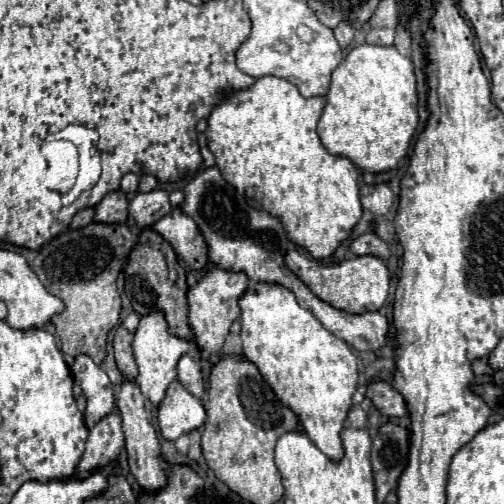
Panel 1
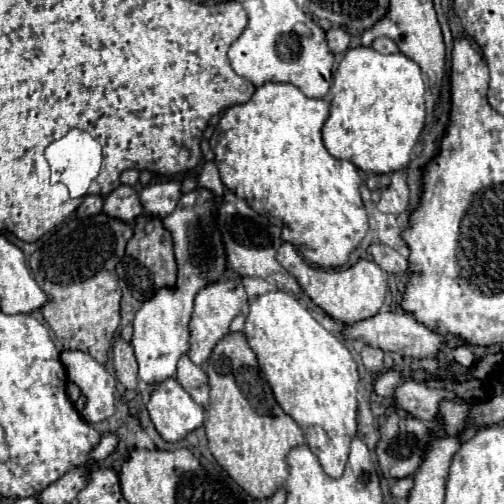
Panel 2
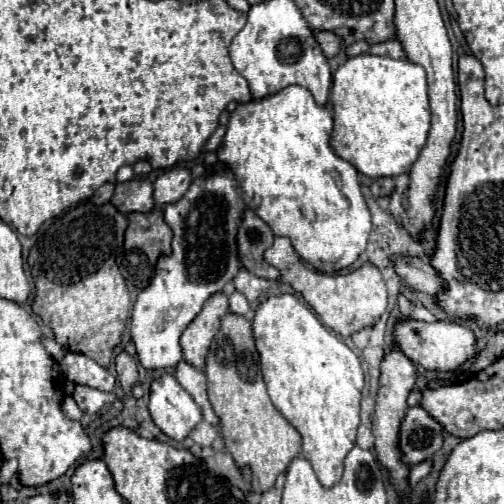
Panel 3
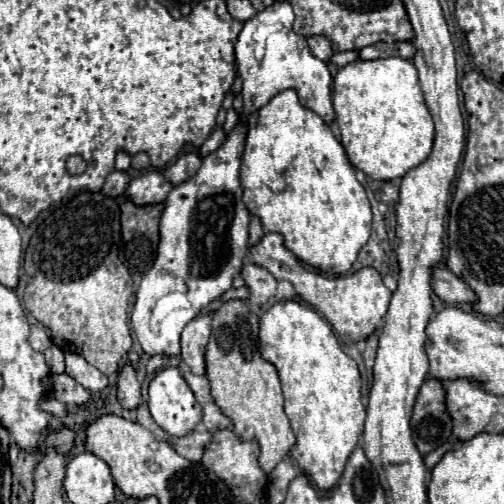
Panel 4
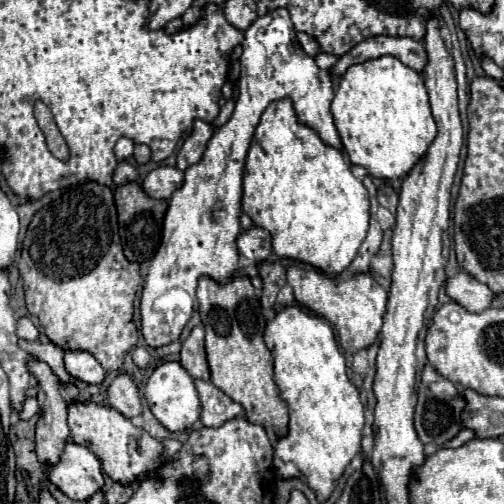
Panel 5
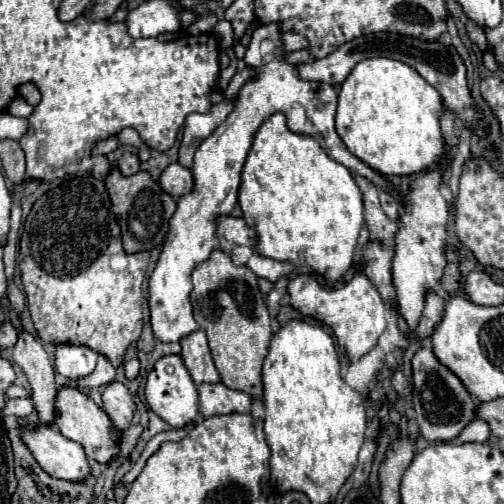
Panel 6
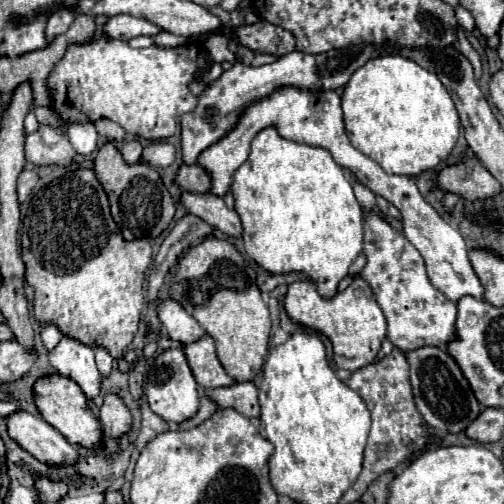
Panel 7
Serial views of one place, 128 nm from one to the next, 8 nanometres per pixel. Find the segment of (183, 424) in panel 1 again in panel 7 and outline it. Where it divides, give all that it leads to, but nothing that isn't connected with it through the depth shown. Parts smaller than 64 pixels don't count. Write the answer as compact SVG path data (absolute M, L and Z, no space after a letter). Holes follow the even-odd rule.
M182 348L164 350L162 354L156 356L154 366L148 372L146 398L148 398L148 404L150 404L152 412L156 412L160 418L164 418L172 426L192 418L198 412L198 400L200 400L198 384L192 376L192 370L188 366L188 360L186 360Z

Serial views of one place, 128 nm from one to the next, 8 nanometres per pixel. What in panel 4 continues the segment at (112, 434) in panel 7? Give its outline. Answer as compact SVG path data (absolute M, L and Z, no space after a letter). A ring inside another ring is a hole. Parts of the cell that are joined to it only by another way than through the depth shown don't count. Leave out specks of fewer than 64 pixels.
M126 364L120 370L116 398L122 404L122 408L126 408L126 410L136 410L138 404L140 404L140 384L138 384L136 372L134 372L134 368L130 364Z

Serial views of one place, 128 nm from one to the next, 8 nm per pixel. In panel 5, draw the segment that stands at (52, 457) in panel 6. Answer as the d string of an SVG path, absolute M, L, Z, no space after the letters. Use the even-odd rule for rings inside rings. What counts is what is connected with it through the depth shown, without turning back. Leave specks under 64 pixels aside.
M66 442L58 464L46 464L44 468L48 480L72 500L88 500L104 486L100 460L76 442Z

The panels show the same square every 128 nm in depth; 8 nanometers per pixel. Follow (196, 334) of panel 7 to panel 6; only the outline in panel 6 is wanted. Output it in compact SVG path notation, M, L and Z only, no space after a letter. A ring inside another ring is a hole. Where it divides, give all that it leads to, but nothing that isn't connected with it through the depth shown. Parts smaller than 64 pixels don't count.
M258 24L258 30L254 32L250 46L246 50L246 56L244 56L246 64L256 66L258 72L238 92L234 112L220 124L220 128L216 128L216 132L212 132L212 136L208 136L208 140L204 140L200 144L198 152L194 156L192 174L196 180L196 188L188 196L180 198L178 208L170 220L170 232L166 236L160 260L150 276L148 292L150 292L152 332L154 332L156 340L160 340L160 342L180 342L184 336L200 330L200 324L194 322L192 306L188 300L190 290L192 290L190 274L192 274L192 268L196 264L204 262L212 250L220 248L218 240L216 240L216 216L230 214L234 204L238 202L240 174L242 174L242 166L248 156L248 150L252 146L252 138L254 138L256 130L260 128L260 124L266 118L270 118L272 114L282 112L286 116L286 126L290 132L306 134L306 136L320 140L320 146L336 162L340 162L348 170L364 176L368 182L386 190L394 198L404 200L400 190L392 182L388 182L386 176L382 176L380 172L376 172L368 164L364 164L360 158L356 158L346 148L342 138L336 134L336 128L334 128L336 102L338 102L336 90L330 84L300 80L296 66L282 60L284 58L282 54L284 54L284 48L282 48L278 26L276 24ZM264 42L274 44L270 62L264 62L264 54L262 54Z

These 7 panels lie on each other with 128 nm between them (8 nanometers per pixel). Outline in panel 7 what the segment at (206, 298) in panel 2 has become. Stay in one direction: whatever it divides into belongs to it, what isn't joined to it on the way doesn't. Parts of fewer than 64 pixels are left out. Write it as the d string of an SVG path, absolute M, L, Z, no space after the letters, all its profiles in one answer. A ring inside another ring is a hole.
M204 336L204 340L198 340L196 344L184 346L184 354L200 388L218 388L236 384L236 380L230 378L222 368L216 356L214 340L210 336Z

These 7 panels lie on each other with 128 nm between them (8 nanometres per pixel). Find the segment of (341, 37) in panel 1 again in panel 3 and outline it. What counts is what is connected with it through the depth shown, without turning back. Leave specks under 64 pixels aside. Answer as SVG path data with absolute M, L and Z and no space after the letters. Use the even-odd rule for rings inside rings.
M316 32L314 36L316 36L316 40L318 40L318 44L320 44L326 58L332 58L342 50L340 38L334 32Z

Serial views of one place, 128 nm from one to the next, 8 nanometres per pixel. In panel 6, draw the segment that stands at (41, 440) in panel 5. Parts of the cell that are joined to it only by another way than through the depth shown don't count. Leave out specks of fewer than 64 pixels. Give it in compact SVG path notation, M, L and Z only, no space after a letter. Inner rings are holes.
M18 326L18 342L12 348L12 362L28 376L40 424L52 424L56 418L54 398L58 392L54 384L54 368L42 344L22 326Z

